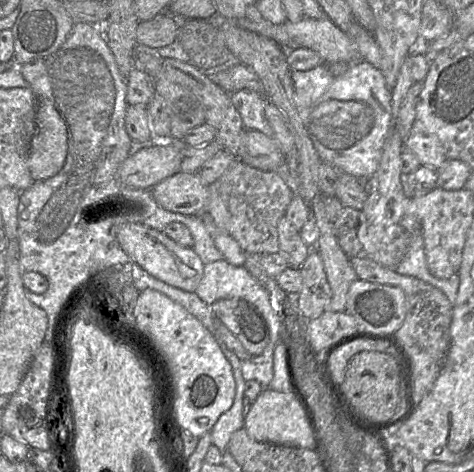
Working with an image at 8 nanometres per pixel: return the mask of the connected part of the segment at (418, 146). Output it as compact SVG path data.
M417 119L404 140L404 147L418 157L421 165L435 169L448 159L438 138L430 134L423 123Z

